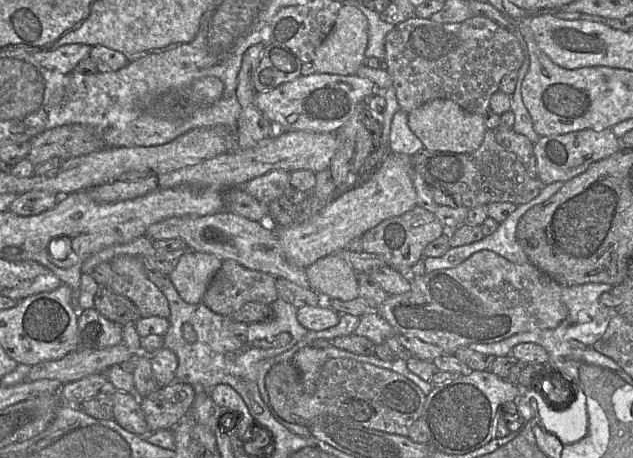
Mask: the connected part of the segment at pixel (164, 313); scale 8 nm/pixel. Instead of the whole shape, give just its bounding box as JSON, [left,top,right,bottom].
[104,254,168,319]

